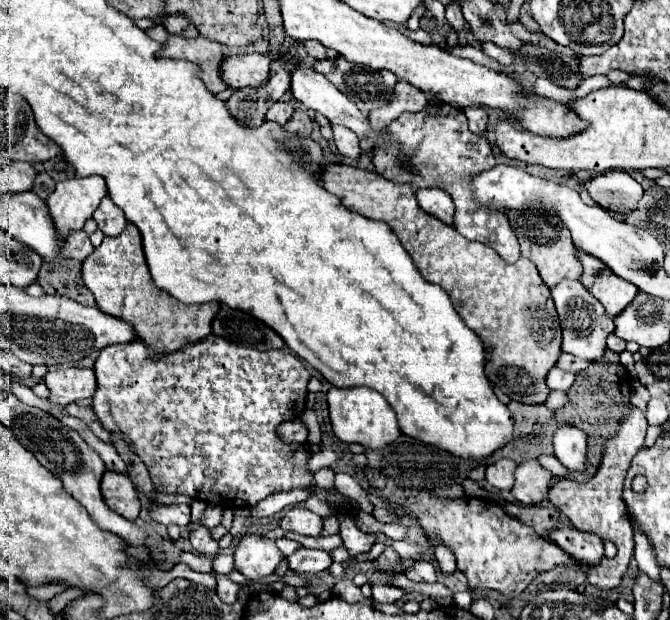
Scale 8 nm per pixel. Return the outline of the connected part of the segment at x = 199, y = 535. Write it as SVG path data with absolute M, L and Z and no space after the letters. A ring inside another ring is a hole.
M204 526L190 532L190 542L200 554L204 554L208 558L214 558L218 554L218 542L210 536L210 530Z

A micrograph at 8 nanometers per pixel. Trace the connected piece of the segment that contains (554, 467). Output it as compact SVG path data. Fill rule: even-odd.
M540 456L538 462L540 462L546 470L550 470L554 476L558 476L558 478L568 478L568 474L570 474L554 456Z

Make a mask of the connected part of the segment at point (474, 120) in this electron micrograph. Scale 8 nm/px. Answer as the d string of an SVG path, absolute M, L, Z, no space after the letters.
M466 108L464 110L466 116L468 116L468 124L470 124L470 130L474 134L482 134L488 126L488 114L484 108Z

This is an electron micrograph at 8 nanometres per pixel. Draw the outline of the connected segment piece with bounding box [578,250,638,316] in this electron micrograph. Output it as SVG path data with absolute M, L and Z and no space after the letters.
M578 250L578 258L584 268L580 278L584 288L604 304L610 316L620 314L628 306L628 302L634 300L634 296L638 294L638 288L614 276L614 272L606 264L602 264L602 260L596 260L594 256L584 254L584 250Z

